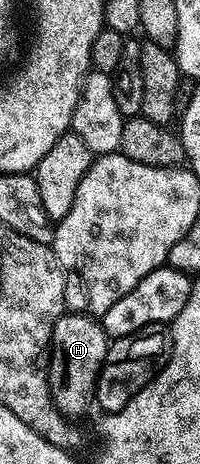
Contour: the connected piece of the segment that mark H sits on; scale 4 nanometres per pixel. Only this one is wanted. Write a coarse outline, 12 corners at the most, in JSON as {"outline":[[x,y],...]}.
{"outline":[[91,315],[55,321],[49,392],[66,417],[95,403],[110,338]]}

